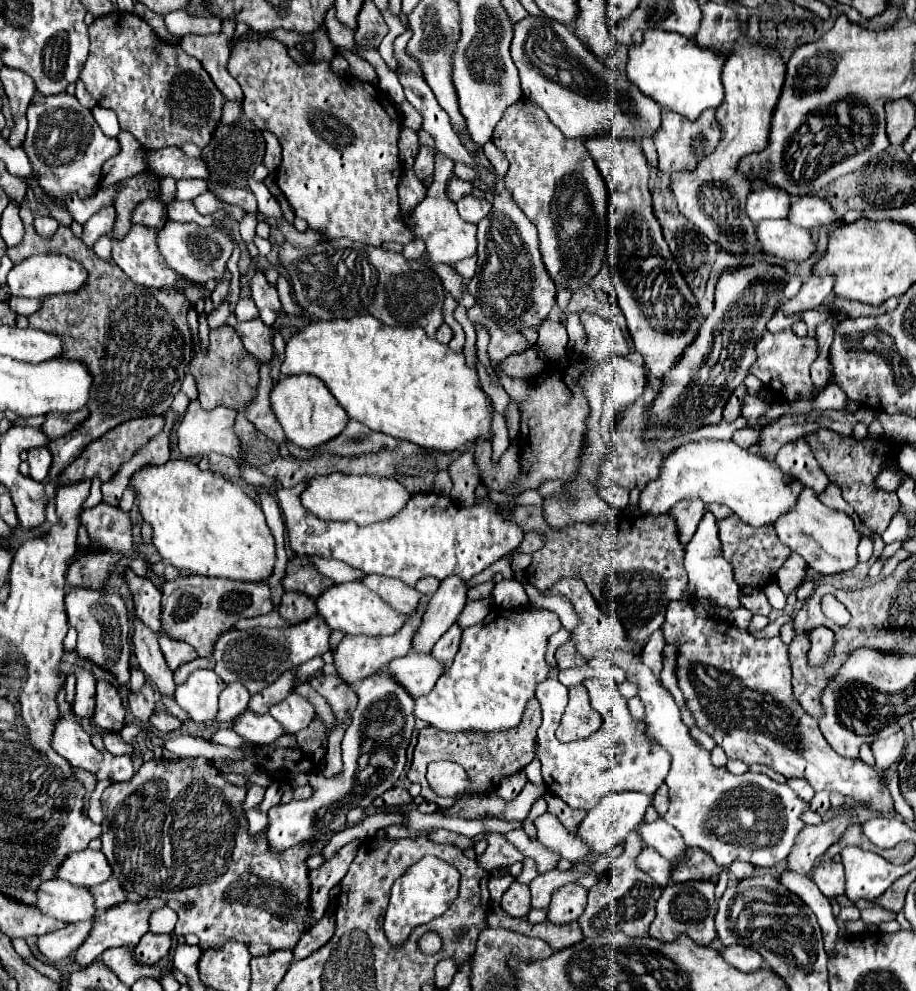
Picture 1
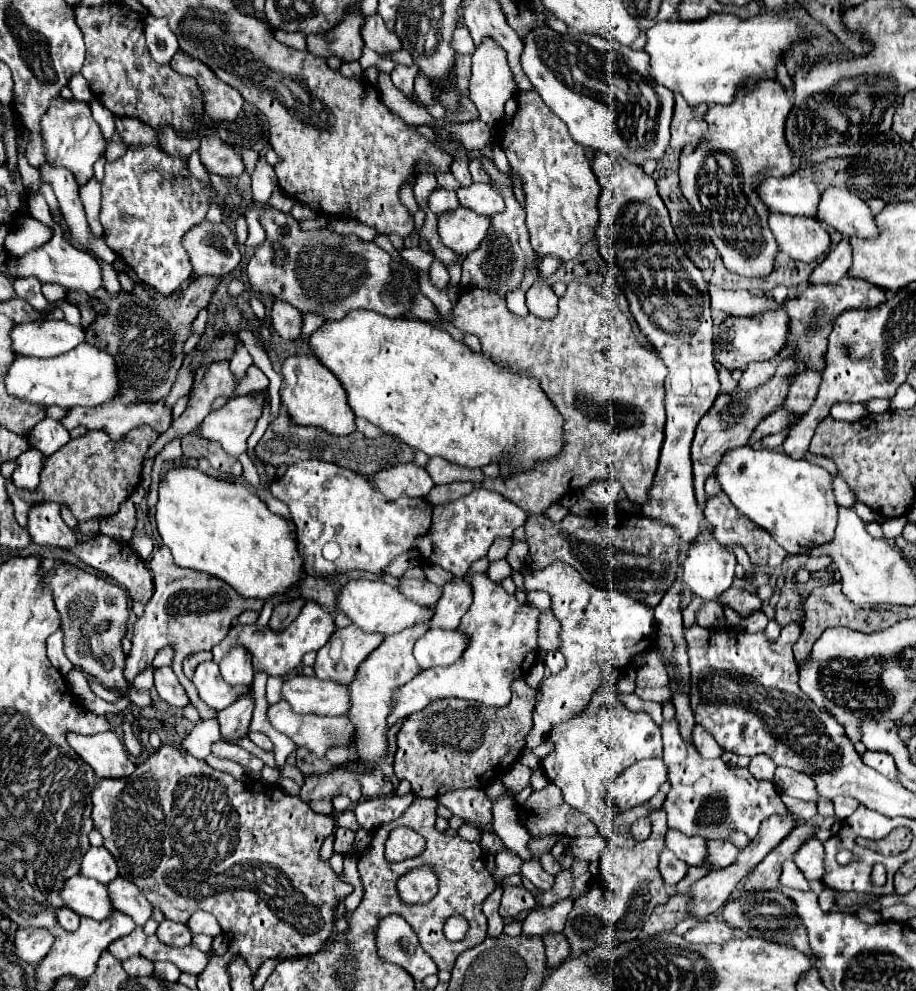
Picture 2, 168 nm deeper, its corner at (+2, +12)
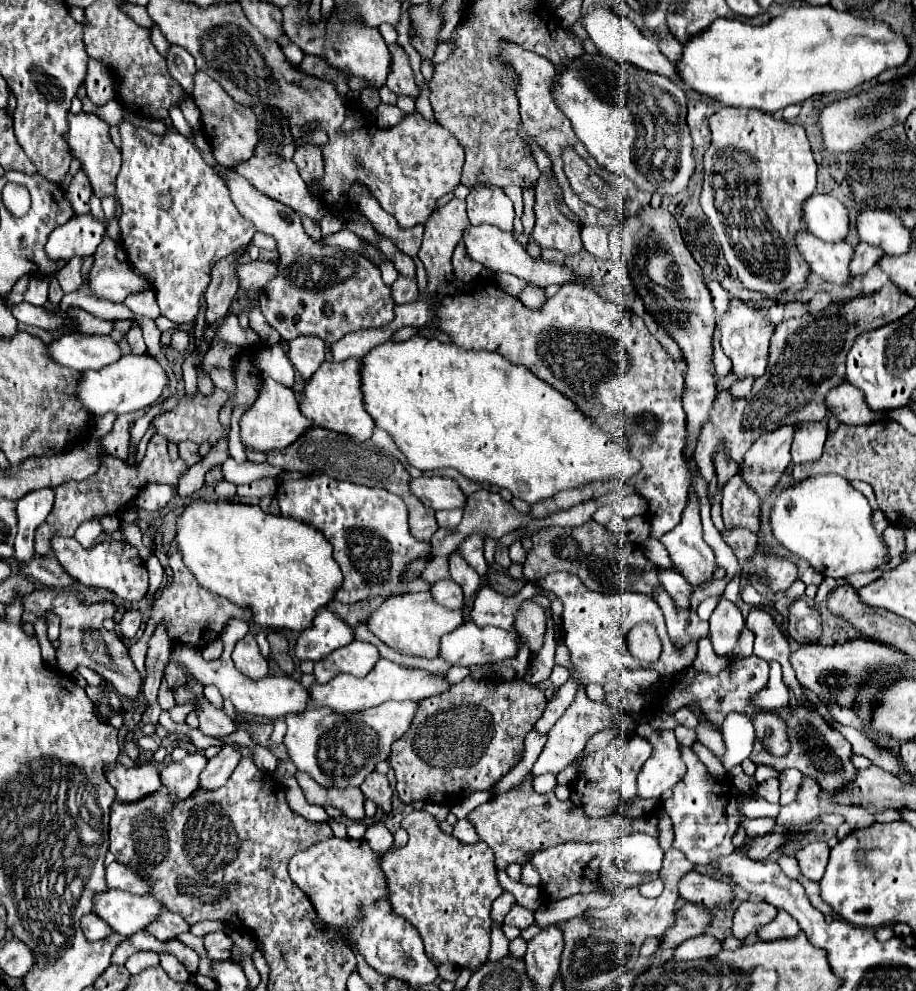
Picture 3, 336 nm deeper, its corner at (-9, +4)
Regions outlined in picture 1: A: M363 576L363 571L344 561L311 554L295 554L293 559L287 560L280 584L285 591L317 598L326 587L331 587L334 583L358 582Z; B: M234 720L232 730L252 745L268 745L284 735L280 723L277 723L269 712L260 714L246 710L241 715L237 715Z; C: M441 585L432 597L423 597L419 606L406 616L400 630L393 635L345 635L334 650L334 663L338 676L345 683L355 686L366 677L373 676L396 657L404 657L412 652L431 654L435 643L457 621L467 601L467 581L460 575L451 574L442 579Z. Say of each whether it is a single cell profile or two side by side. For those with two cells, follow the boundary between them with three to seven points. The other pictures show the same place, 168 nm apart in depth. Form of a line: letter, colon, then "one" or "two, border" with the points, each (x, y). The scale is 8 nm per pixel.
A: two, border (312, 556), (311, 560), (317, 569), (334, 582)
B: one
C: two, border (427, 598), (420, 626), (412, 638), (412, 651)

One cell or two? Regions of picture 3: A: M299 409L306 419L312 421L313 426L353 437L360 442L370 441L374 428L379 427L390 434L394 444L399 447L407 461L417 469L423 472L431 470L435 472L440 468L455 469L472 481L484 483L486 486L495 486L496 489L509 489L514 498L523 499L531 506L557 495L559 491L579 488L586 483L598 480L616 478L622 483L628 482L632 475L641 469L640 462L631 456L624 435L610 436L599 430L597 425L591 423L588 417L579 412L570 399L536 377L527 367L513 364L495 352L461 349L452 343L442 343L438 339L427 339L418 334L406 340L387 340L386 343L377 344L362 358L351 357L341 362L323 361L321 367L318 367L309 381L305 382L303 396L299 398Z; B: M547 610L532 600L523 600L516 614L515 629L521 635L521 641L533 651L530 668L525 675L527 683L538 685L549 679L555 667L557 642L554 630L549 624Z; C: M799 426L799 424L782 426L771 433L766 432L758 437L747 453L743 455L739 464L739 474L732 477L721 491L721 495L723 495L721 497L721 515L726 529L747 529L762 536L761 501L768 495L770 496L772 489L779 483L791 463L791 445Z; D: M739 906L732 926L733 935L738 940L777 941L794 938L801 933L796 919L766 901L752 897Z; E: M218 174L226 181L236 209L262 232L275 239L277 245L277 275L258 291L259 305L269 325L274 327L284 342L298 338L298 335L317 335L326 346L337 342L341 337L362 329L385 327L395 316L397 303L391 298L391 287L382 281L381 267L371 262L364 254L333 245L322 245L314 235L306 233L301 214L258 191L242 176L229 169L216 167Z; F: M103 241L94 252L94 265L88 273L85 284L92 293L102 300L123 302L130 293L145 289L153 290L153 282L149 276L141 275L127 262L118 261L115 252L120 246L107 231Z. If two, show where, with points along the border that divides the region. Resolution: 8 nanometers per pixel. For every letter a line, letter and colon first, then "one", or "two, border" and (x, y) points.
A: two, border (361, 358), (359, 363), (359, 389), (365, 411), (375, 426)
B: two, border (551, 626), (544, 635), (541, 648), (533, 654)
C: two, border (740, 473), (745, 482), (761, 500)
D: two, border (779, 909), (771, 920), (761, 925), (755, 931), (754, 938)
E: one
F: one

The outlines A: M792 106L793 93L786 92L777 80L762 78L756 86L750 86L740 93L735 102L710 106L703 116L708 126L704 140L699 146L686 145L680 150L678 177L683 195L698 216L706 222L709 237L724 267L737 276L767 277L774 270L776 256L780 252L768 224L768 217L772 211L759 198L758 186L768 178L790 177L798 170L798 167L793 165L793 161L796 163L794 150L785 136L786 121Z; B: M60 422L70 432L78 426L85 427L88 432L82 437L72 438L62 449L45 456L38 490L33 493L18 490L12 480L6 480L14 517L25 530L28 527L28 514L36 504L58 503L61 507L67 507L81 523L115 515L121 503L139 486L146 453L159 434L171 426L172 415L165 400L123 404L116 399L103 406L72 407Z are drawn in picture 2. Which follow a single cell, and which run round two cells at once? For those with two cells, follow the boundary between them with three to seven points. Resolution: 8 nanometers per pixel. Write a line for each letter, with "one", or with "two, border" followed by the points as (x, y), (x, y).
A: one
B: two, border (88, 430), (103, 431), (114, 441), (118, 441), (141, 425), (149, 426), (158, 434)

